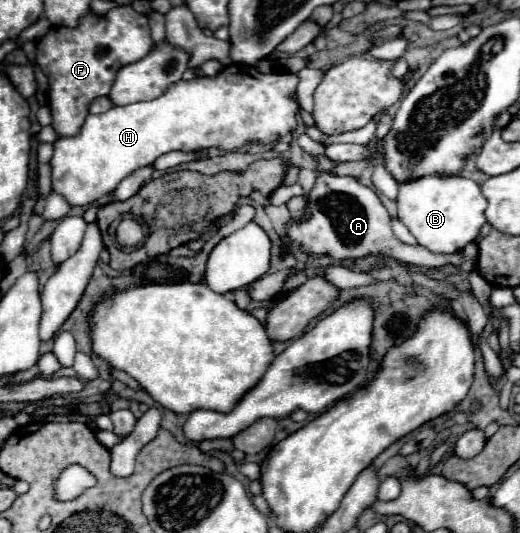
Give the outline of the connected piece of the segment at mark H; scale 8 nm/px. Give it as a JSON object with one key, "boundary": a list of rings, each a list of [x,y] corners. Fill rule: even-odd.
{"boundary":[[[227,65],[215,77],[195,77],[191,81],[173,83],[159,99],[145,103],[131,103],[125,107],[111,107],[105,113],[89,115],[81,133],[75,137],[65,137],[55,141],[55,153],[51,159],[51,179],[53,191],[61,193],[71,205],[91,205],[99,197],[109,195],[121,179],[137,171],[139,167],[151,165],[159,155],[169,151],[195,153],[201,149],[221,149],[235,151],[245,143],[271,145],[279,137],[293,133],[297,129],[297,101],[293,99],[299,77],[287,71],[249,75],[239,69],[239,65]]]}

